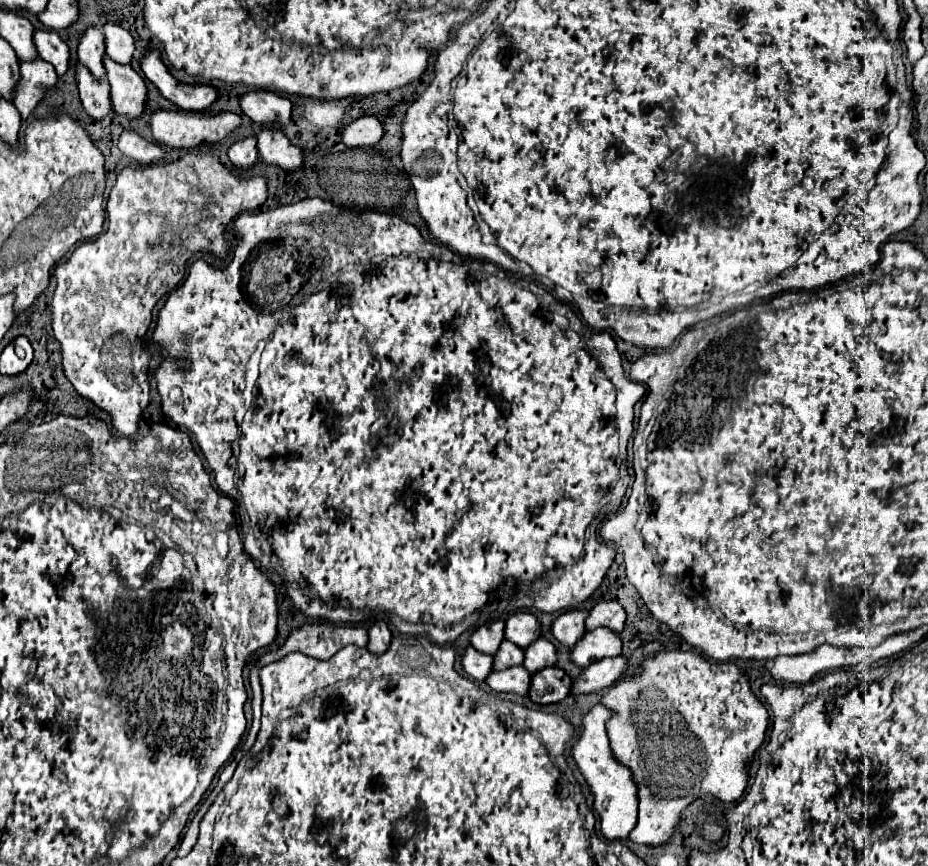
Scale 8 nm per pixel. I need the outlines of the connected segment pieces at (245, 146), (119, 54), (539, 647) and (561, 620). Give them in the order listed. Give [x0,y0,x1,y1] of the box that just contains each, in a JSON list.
[[229,138,257,170],[103,24,135,64],[523,638,559,674],[551,610,587,648]]

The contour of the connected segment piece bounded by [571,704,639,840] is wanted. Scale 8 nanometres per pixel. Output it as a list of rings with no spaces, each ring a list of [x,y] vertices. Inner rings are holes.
[[[597,704],[593,706],[585,716],[583,716],[583,732],[579,736],[579,740],[573,746],[573,758],[577,768],[581,770],[583,778],[587,780],[587,784],[591,786],[593,792],[593,808],[599,814],[601,820],[601,832],[607,840],[621,840],[627,838],[629,832],[635,828],[637,824],[637,806],[639,806],[639,788],[637,782],[633,778],[633,772],[629,766],[621,764],[609,744],[609,736],[607,736],[607,718],[611,718],[613,710]]]

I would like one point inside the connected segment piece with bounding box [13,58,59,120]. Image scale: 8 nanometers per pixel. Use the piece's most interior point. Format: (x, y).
(37, 77)

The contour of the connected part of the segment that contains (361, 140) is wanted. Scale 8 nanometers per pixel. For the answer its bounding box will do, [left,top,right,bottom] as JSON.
[343,116,383,146]

